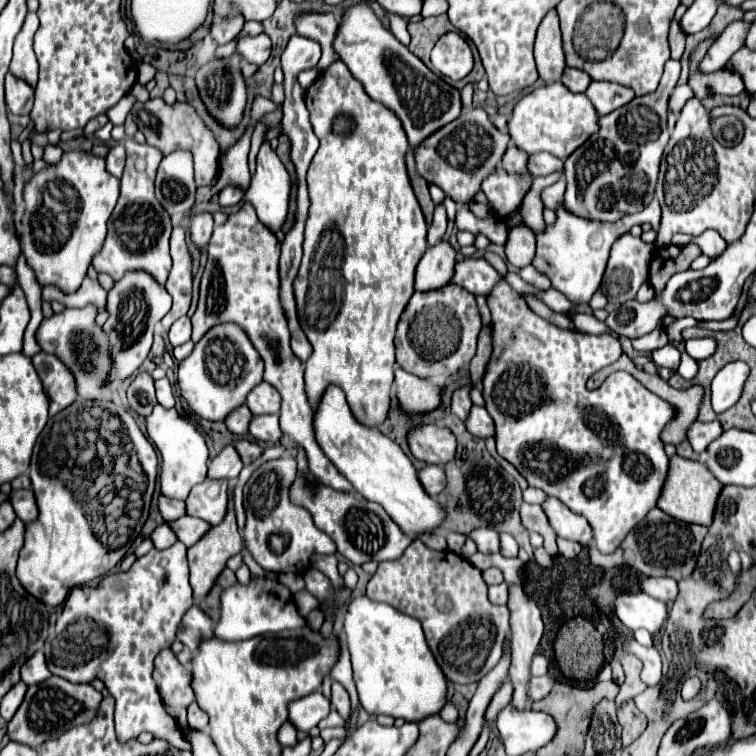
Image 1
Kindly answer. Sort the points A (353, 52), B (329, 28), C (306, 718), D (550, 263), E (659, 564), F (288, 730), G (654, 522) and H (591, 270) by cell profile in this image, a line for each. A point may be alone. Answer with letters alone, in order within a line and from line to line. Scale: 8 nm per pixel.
A
B
C
D H
E G
F

